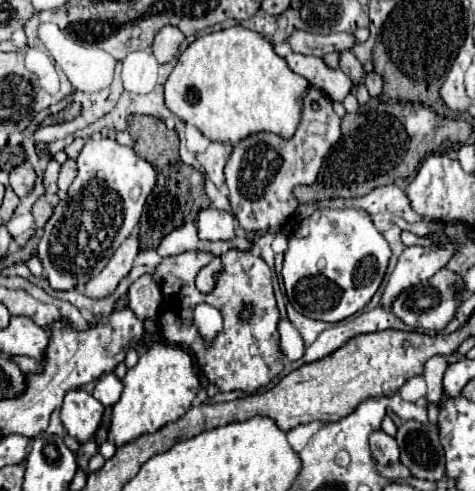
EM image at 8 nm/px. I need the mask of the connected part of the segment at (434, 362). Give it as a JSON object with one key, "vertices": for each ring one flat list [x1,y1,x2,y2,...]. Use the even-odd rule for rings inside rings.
{"vertices":[[435,355,425,363,425,371,423,377,427,381,427,403,441,403,443,399,447,399,447,393,443,391,443,373,447,369,447,357,443,355]]}

